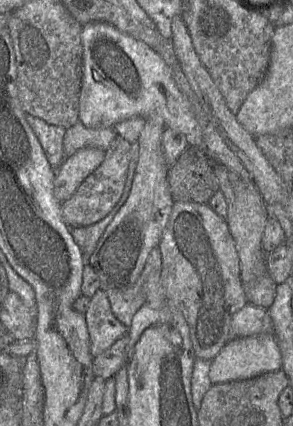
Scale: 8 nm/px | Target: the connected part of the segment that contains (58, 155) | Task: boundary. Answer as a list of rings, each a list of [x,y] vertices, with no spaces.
[[[27,114],[26,118],[40,141],[49,164],[54,170],[58,169],[65,159],[63,140],[66,129],[33,115]]]

